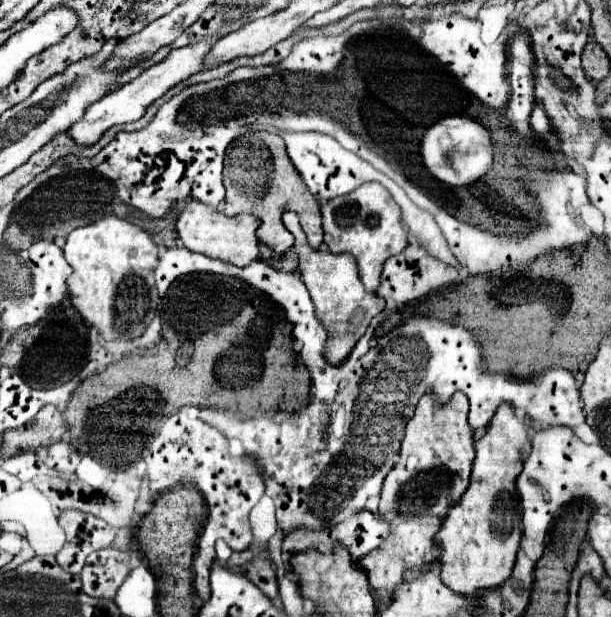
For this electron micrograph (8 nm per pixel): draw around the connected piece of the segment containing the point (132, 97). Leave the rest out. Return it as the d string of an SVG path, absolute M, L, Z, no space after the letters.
M209 37L209 39L203 39L203 41L195 43L195 45L173 49L165 61L149 67L141 77L137 77L135 81L123 85L121 89L117 89L113 93L107 93L103 99L99 99L99 103L93 103L87 109L87 113L83 115L83 119L79 119L79 123L71 125L71 131L67 131L69 137L79 147L89 147L89 145L95 145L109 127L121 125L121 123L133 123L133 121L141 119L151 103L155 103L161 95L165 95L171 87L175 87L177 83L181 83L189 75L203 69L203 57L215 45L215 41L217 41L217 37Z

